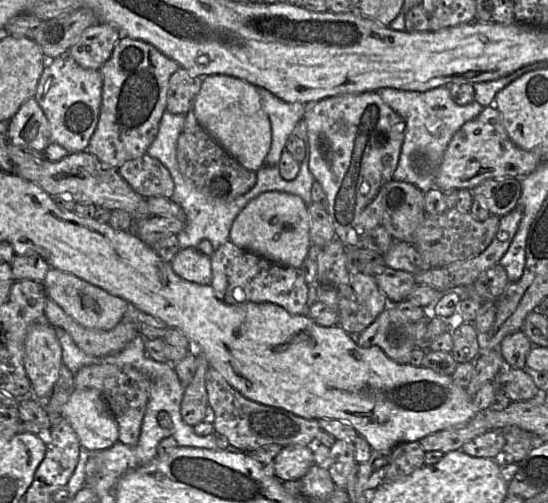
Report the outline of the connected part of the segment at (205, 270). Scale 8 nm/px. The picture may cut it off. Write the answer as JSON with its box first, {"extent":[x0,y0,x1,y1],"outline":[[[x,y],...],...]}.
{"extent":[170,247,211,285],"outline":[[[195,247],[180,249],[170,264],[182,279],[201,285],[211,284],[211,258]]]}

